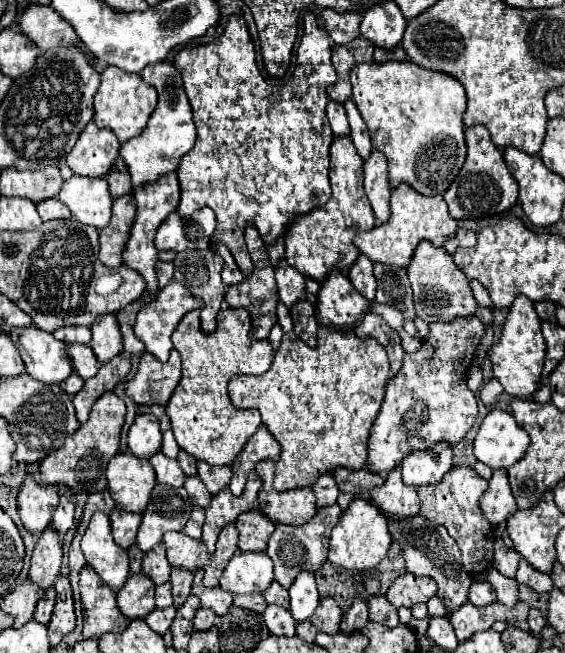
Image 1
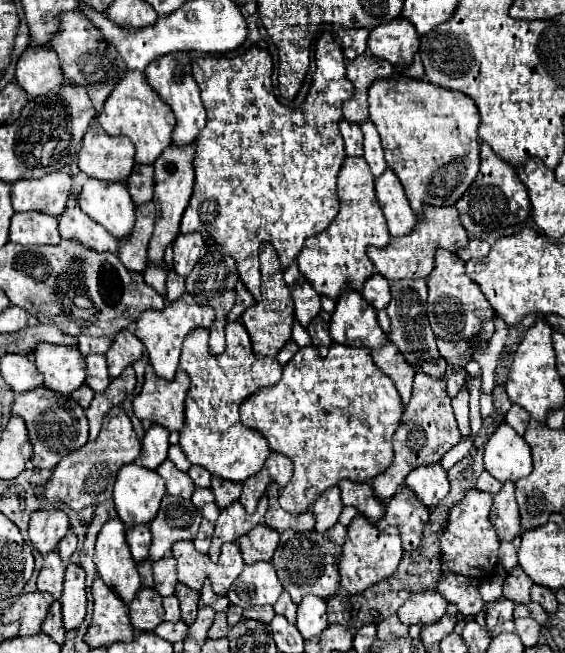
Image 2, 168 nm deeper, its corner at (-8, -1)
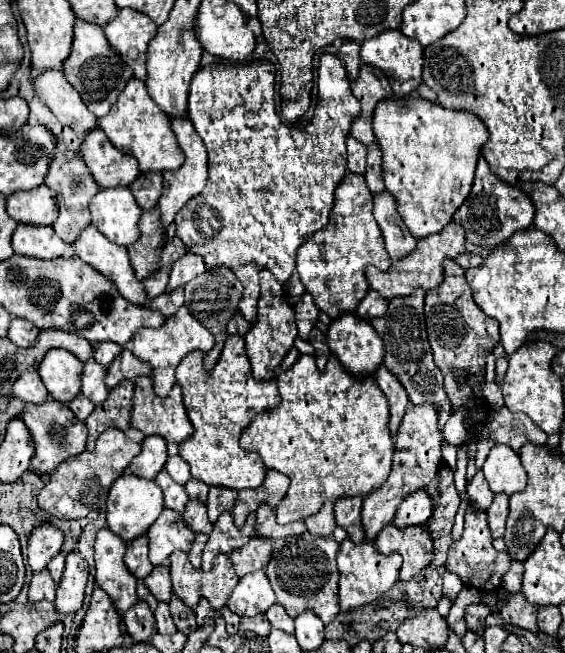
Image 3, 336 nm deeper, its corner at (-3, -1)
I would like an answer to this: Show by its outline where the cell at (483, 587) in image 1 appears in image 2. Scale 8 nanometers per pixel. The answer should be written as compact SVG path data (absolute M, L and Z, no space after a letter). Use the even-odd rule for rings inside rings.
M496 601L490 603L488 613L486 613L486 629L492 631L496 625L504 623L504 621L512 621L514 619L514 603L512 601Z

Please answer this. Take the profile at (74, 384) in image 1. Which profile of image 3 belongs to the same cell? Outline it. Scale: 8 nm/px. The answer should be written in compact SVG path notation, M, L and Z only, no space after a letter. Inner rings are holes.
M79 393L75 399L71 399L67 405L69 405L69 409L75 413L75 417L79 417L81 421L85 421L85 417L95 409L93 401L85 399L85 395L81 395L81 393Z

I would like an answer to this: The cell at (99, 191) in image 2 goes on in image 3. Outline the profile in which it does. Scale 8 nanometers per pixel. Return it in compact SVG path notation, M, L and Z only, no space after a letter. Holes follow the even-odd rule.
M129 187L99 189L89 201L91 223L111 241L131 245L139 237L137 221L141 209L135 203Z

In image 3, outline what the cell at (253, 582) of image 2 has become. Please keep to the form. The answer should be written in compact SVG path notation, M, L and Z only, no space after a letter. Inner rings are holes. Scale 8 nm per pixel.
M253 571L239 579L237 587L229 597L227 607L241 617L245 615L253 617L265 613L273 603L275 603L275 593L265 571Z

